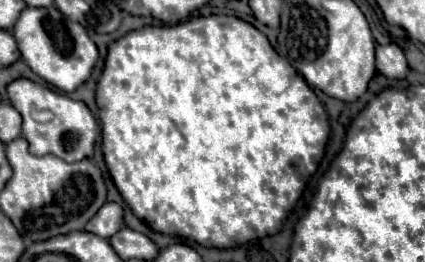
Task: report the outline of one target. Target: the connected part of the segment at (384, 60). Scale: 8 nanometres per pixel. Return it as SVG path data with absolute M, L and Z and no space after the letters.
M397 44L377 46L375 54L377 54L377 72L381 72L383 76L393 78L393 80L405 78L409 66L407 66L403 50Z

